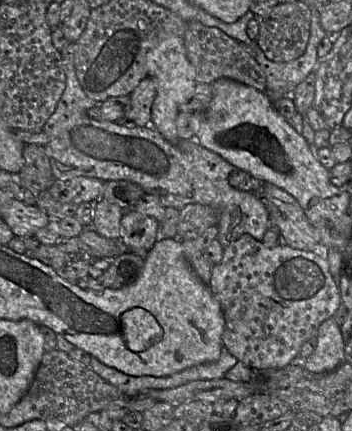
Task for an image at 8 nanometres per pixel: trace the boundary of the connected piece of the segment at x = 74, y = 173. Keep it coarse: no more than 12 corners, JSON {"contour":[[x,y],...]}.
{"contour":[[72,43],[42,131],[55,179],[138,184],[167,207],[207,205],[218,240],[262,241],[269,211],[195,140],[96,121]]}

